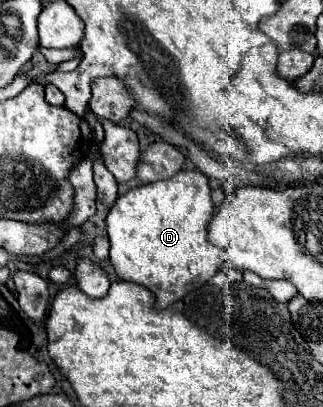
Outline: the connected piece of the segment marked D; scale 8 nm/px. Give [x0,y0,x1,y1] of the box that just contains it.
[107,170,229,308]

